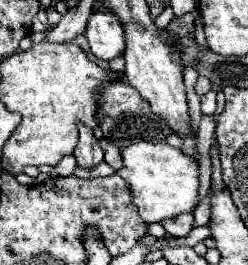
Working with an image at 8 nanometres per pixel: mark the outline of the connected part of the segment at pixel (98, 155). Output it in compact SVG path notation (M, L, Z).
M78 123L78 131L80 131L80 141L78 141L78 147L74 149L74 157L82 169L92 169L104 161L104 151L96 141L94 131L90 131L88 127L82 127L80 123Z

